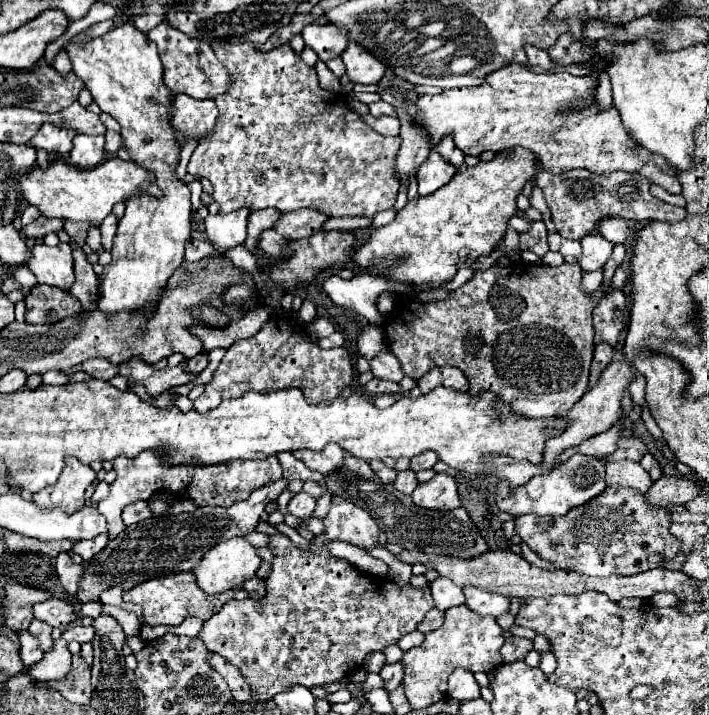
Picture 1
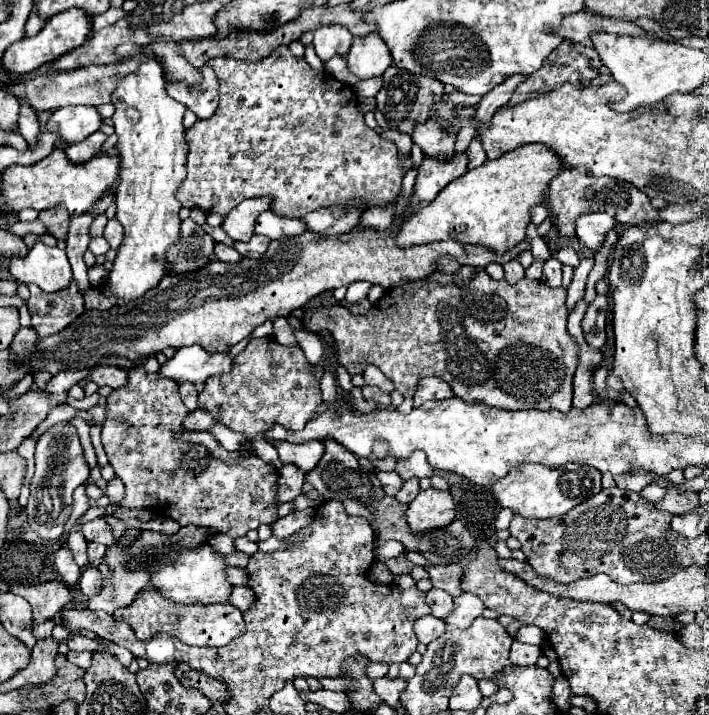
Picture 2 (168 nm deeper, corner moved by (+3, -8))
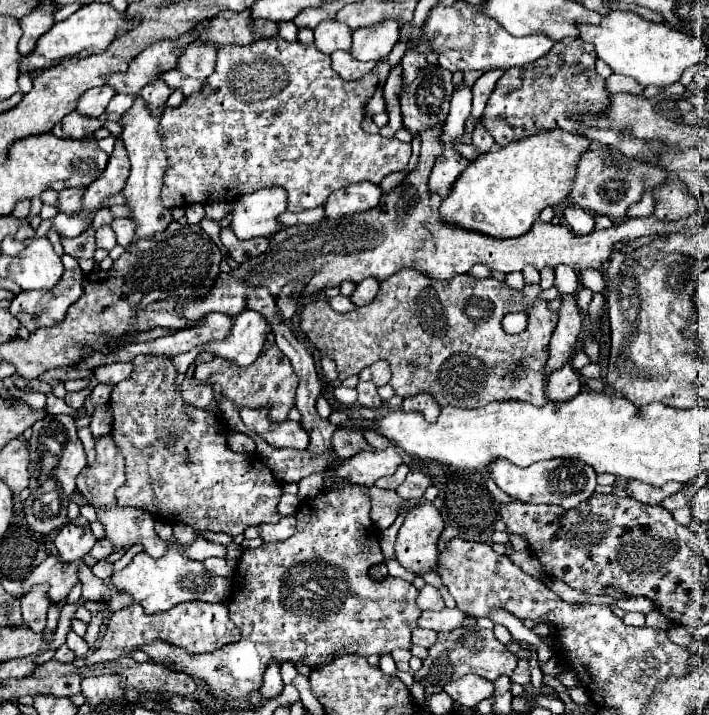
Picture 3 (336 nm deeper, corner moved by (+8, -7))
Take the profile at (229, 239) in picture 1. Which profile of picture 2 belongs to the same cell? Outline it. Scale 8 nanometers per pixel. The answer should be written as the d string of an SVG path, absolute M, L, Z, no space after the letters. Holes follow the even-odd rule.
M255 197L255 199L245 199L241 205L237 205L223 221L223 229L231 239L245 239L249 241L255 233L255 221L257 217L271 209L273 199L271 197Z

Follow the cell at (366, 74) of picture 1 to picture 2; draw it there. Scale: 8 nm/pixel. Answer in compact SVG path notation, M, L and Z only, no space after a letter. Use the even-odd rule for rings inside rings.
M377 33L353 39L353 45L347 53L349 71L353 75L357 75L359 79L383 75L383 71L391 63L393 63L393 59L391 59L389 47L385 45L385 41Z

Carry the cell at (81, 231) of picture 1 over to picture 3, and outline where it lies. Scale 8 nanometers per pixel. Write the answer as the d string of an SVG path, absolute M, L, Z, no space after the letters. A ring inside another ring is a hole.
M102 208L102 210L98 210L96 214L94 214L94 220L92 220L92 228L94 230L98 230L100 226L104 226L104 224L110 224L114 218L112 218L112 214L110 214L110 210L108 208Z

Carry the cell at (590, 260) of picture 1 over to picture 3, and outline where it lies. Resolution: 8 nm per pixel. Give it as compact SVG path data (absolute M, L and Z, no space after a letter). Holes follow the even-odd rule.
M574 294L562 296L562 306L558 310L558 316L560 316L558 326L550 340L550 360L546 366L548 372L552 372L552 370L556 370L556 366L560 368L564 364L564 360L572 352L574 342L582 328L582 318L580 318L580 310L576 306Z

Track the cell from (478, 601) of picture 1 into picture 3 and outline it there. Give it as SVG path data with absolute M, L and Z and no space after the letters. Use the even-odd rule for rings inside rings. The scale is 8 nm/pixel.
M444 608L444 610L438 610L438 612L422 612L420 620L418 620L418 626L422 628L430 628L430 630L454 630L458 626L462 626L466 614L458 608Z

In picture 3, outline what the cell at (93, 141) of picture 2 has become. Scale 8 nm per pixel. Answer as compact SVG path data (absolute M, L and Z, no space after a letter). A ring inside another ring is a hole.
M70 112L62 118L62 128L68 138L82 140L82 138L94 136L94 132L102 128L102 122L98 118L84 118L76 112Z

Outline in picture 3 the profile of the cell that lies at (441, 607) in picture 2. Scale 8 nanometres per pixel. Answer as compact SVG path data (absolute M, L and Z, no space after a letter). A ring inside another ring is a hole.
M428 584L420 590L416 604L418 604L420 610L442 610L444 608L444 600L442 600L438 588L428 586Z

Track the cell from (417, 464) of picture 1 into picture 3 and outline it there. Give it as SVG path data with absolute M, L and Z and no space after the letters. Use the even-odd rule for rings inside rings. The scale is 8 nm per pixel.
M390 446L388 450L382 452L358 452L356 456L344 460L334 474L342 480L350 480L356 484L364 484L364 486L374 486L374 482L380 476L390 476L396 472L396 468L404 464L404 458L400 456L400 452Z

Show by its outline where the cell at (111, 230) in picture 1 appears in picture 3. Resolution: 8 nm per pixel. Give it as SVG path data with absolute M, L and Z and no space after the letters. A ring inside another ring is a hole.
M116 218L116 220L112 220L112 230L114 230L114 234L116 234L116 240L118 240L118 244L120 246L128 246L130 244L130 240L132 240L132 234L134 234L134 228L136 228L136 224L134 222L130 222L130 218Z

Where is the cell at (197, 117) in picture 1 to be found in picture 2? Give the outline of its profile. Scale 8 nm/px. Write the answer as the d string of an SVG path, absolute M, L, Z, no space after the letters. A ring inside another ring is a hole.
M209 65L201 67L203 81L199 85L185 85L185 83L165 83L167 93L191 109L197 117L209 119L219 103L219 81L215 71Z

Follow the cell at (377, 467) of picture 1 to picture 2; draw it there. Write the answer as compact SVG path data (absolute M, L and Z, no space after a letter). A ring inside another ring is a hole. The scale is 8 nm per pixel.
M389 471L389 473L377 473L379 481L381 481L381 487L387 495L397 495L397 491L403 487L403 481L401 477L395 473L395 471Z

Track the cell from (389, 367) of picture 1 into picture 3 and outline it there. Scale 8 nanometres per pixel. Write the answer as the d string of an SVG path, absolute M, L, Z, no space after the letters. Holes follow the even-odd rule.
M374 362L372 366L366 366L362 372L360 372L360 380L370 380L374 382L376 386L384 386L390 382L390 366L388 362Z

